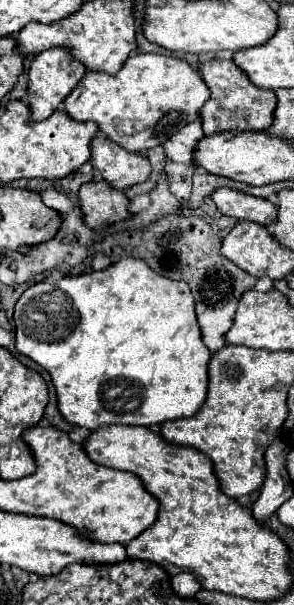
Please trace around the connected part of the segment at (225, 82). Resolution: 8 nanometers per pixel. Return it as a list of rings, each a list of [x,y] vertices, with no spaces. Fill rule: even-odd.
[[[212,58],[206,62],[198,64],[198,72],[202,76],[202,80],[206,82],[206,86],[210,88],[210,100],[200,108],[200,116],[202,116],[202,128],[204,134],[214,134],[214,132],[222,132],[222,130],[266,130],[270,126],[274,108],[276,108],[276,94],[272,90],[262,90],[256,88],[254,84],[250,84],[248,76],[232,62],[232,60],[220,60],[220,58]],[[204,110],[210,116],[222,116],[222,114],[230,114],[234,112],[240,122],[204,122]]]

